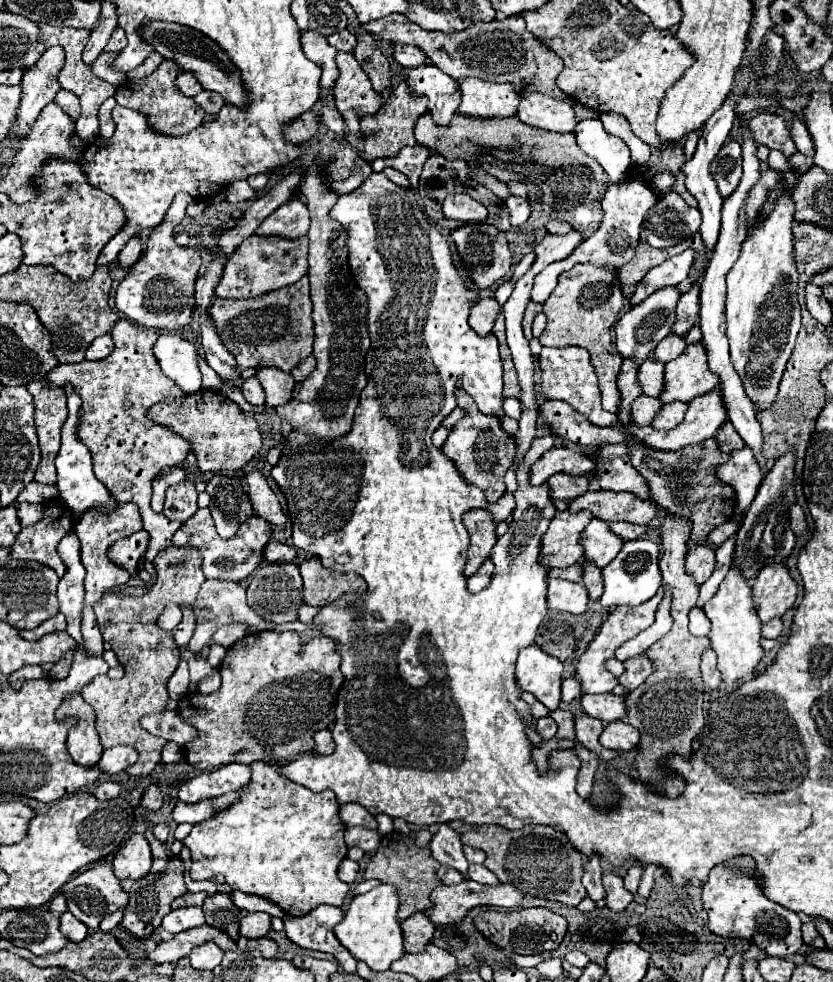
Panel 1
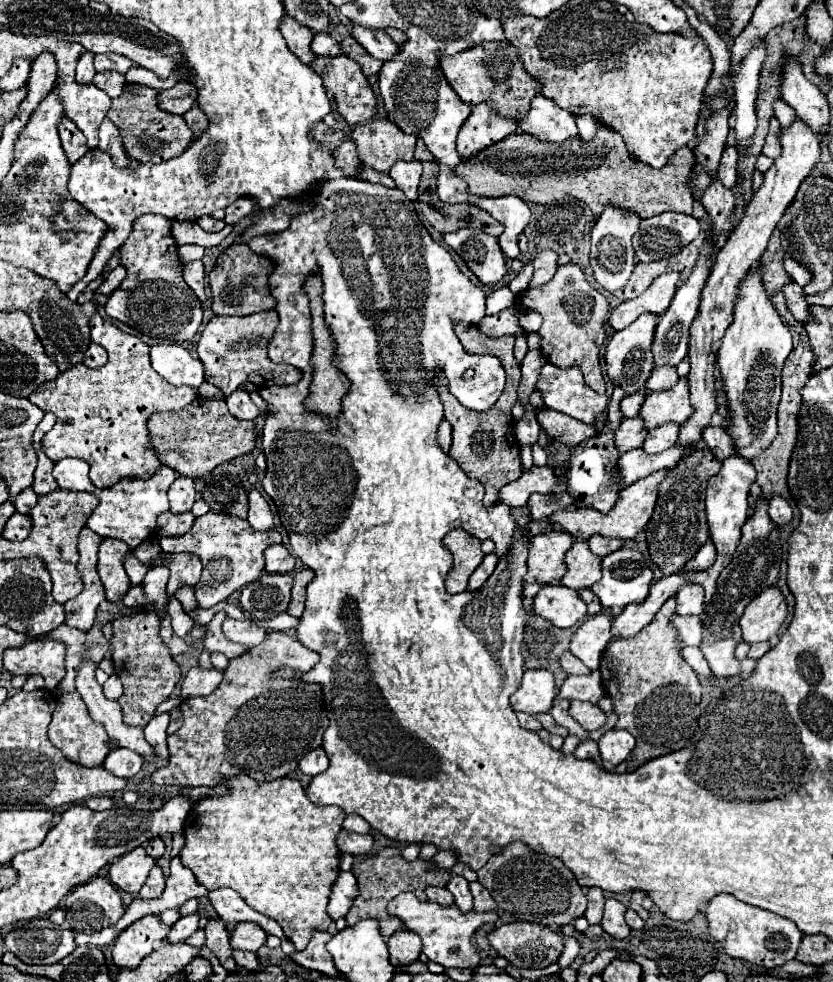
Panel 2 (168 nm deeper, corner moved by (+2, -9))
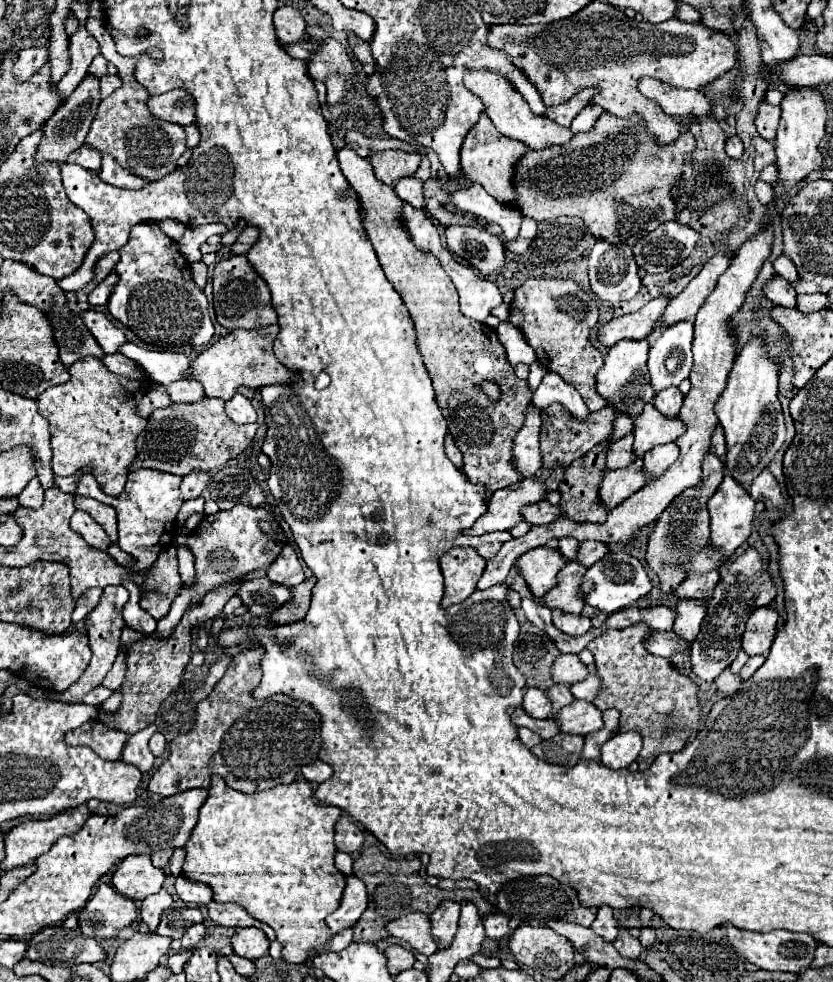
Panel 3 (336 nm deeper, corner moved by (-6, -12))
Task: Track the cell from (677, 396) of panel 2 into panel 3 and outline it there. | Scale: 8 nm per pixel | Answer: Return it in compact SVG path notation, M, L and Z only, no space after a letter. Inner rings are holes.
M646 404L642 414L634 420L634 454L642 456L650 448L664 444L664 442L674 442L678 436L684 434L686 424L682 422L680 416L664 416L654 408L654 404Z

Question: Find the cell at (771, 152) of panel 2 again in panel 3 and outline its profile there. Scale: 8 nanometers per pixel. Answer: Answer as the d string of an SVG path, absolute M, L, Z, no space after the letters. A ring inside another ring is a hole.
M760 104L760 114L756 116L756 128L762 138L772 142L776 138L776 128L780 122L780 106L770 106L770 104Z

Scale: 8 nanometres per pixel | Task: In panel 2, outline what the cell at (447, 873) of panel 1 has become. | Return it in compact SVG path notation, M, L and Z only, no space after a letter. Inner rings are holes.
M426 887L426 895L428 895L428 901L440 903L442 907L454 905L454 897L446 887Z

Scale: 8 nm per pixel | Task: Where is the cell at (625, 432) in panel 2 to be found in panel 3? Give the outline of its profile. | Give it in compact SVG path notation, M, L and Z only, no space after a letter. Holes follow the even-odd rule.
M628 434L628 436L624 436L612 444L612 448L608 450L608 456L606 456L606 464L610 470L616 470L616 468L628 466L632 460L634 460L632 434Z

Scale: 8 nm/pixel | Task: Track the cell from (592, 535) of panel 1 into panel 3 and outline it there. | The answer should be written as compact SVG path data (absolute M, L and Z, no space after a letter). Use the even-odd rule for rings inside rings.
M570 560L558 576L558 586L552 588L552 592L548 592L548 596L542 598L542 602L548 608L558 608L564 612L572 612L572 614L580 614L584 608L584 598L578 594L582 580L584 580L584 572L588 568L584 564L580 564L578 560Z

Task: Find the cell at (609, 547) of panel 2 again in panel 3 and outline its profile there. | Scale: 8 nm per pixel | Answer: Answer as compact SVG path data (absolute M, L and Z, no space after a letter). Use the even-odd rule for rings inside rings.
M582 542L580 550L578 550L578 560L584 562L586 566L592 566L598 560L602 560L608 552L610 552L610 548L604 542Z

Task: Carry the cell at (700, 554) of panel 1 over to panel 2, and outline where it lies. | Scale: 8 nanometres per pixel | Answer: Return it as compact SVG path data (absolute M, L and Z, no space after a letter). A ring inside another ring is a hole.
M684 585L676 593L678 615L702 615L704 611L704 589L700 585Z

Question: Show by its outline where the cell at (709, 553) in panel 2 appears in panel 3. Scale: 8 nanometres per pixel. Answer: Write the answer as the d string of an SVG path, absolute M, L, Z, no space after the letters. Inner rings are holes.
M710 570L710 572L692 572L678 588L676 588L676 596L678 598L696 598L696 600L708 600L712 596L712 590L716 586L716 582L720 580L720 572L718 570Z

